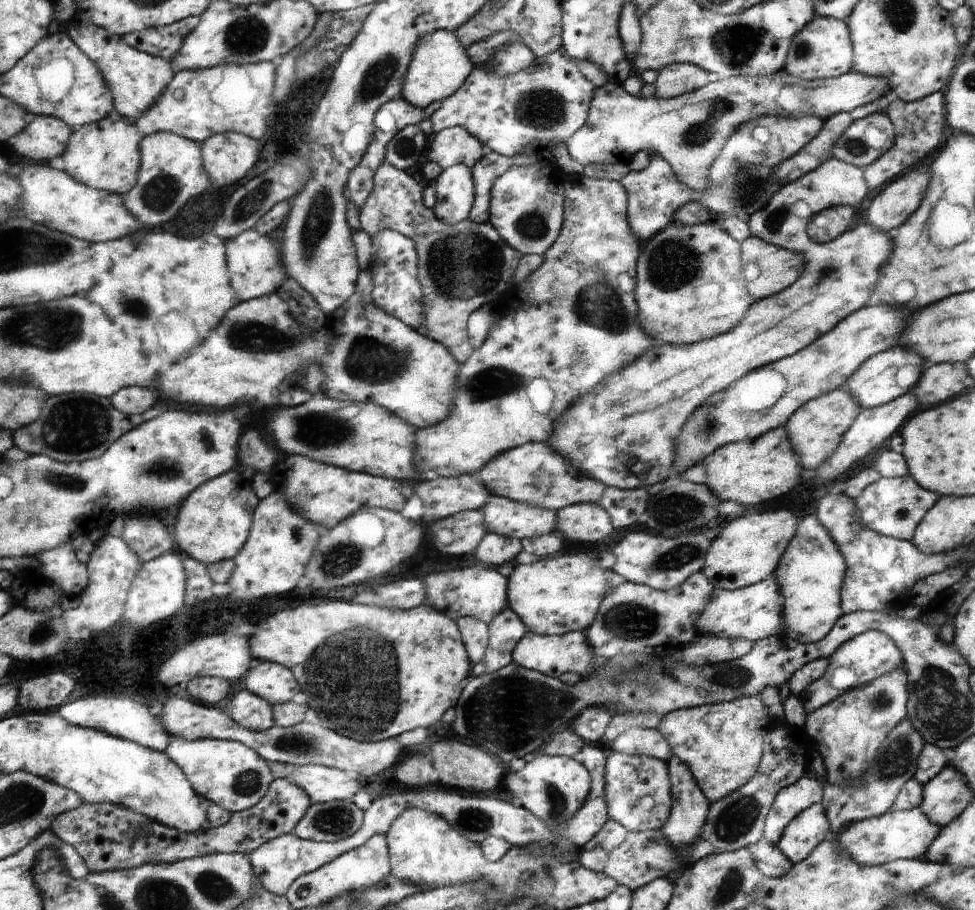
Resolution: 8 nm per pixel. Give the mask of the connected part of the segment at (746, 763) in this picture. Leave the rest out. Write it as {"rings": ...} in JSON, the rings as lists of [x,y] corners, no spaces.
{"rings":[[[748,695],[731,701],[671,711],[662,718],[657,729],[670,743],[672,754],[689,765],[698,788],[713,802],[737,791],[756,774],[762,754],[762,740],[758,740],[758,736],[766,723],[764,704],[758,696]]]}

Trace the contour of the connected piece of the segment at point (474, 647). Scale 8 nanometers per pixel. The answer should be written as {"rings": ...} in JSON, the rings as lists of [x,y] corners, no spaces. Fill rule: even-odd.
{"rings":[[[472,617],[460,618],[457,625],[466,647],[469,659],[475,663],[480,662],[484,656],[484,650],[488,650],[488,631],[486,623]]]}

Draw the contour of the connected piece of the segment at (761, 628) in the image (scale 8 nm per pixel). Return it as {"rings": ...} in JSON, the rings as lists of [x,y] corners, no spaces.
{"rings":[[[773,576],[741,589],[731,591],[715,589],[713,598],[705,608],[706,616],[702,616],[700,630],[710,635],[746,639],[754,643],[784,631],[781,615],[783,605],[783,596]]]}

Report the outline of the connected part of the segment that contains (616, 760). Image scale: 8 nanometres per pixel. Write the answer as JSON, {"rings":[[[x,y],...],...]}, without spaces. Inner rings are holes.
{"rings":[[[606,749],[605,770],[606,804],[609,805],[609,820],[614,820],[632,831],[661,830],[668,822],[673,808],[672,782],[667,762],[647,756],[628,756],[618,751]]]}

